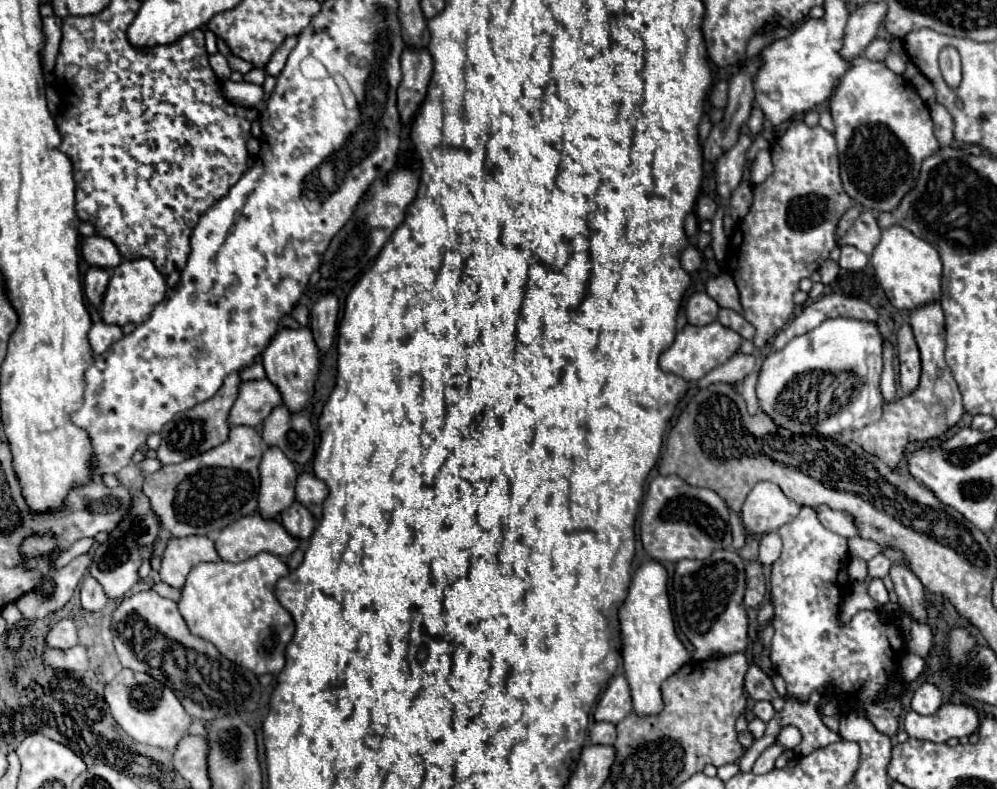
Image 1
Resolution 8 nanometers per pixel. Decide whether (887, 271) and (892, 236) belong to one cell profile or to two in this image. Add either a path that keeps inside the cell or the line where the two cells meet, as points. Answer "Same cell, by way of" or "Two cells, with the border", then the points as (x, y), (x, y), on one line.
Same cell, by way of (895, 259)

